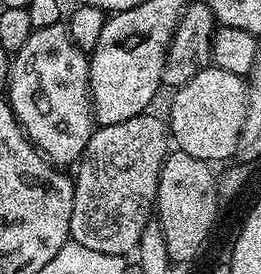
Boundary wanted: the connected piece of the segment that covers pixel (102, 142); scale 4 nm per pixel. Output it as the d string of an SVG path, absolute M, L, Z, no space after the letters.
M146 112L139 116L123 120L120 124L98 127L93 138L77 164L74 175L70 239L85 248L108 255L128 255L132 253L141 238L143 229L152 219L156 205L159 174L165 157L169 153L167 126L164 119Z

